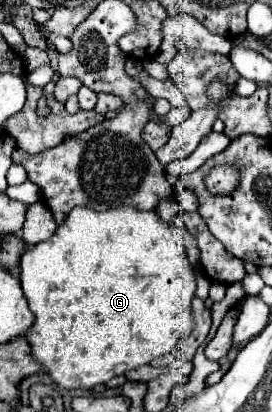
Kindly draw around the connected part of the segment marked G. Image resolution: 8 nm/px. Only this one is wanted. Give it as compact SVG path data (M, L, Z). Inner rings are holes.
M74 207L68 215L68 219L56 229L56 233L34 247L30 247L22 259L20 259L20 283L24 289L24 295L28 299L28 307L34 313L34 323L26 333L30 355L38 365L44 367L44 371L50 375L50 379L62 387L62 389L92 389L100 383L108 383L116 375L124 375L140 365L150 363L152 359L166 355L172 351L172 347L186 337L192 331L192 297L196 291L196 281L192 273L192 265L186 257L186 247L182 243L180 231L164 225L156 211L140 211L140 209L110 209L110 211L94 211L86 207Z

